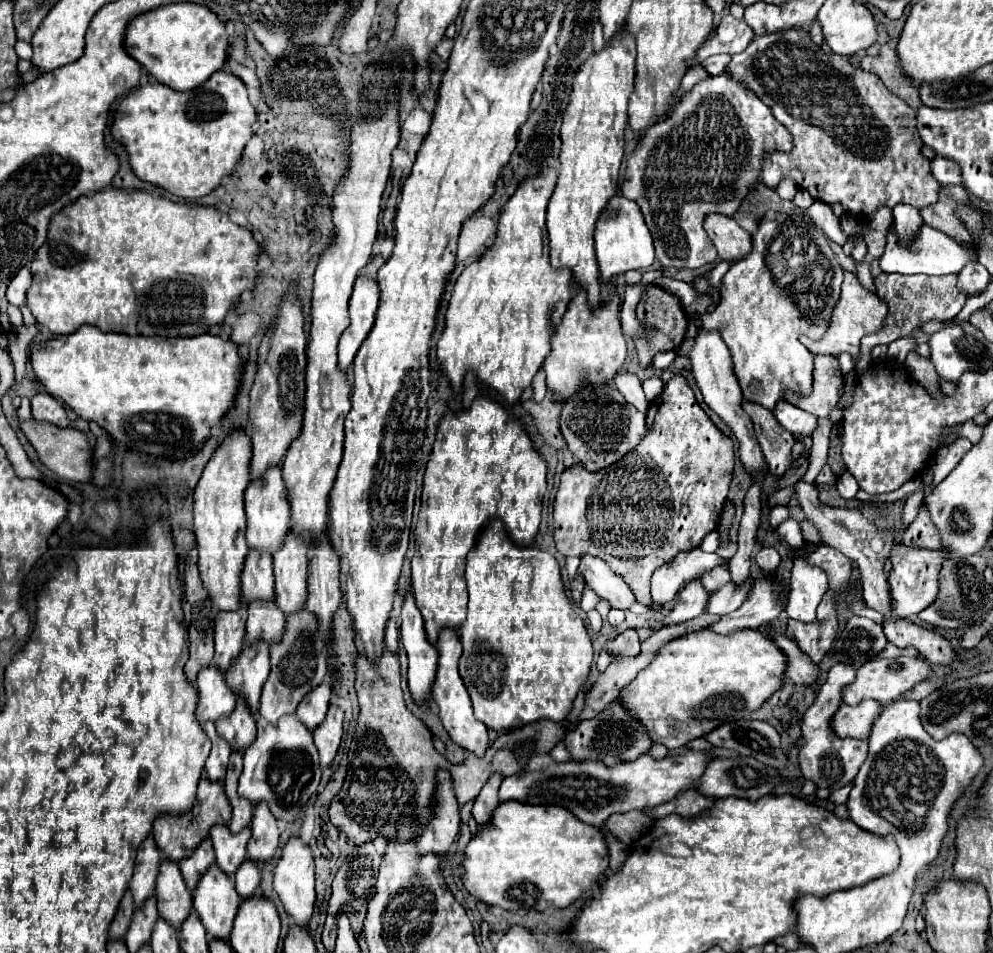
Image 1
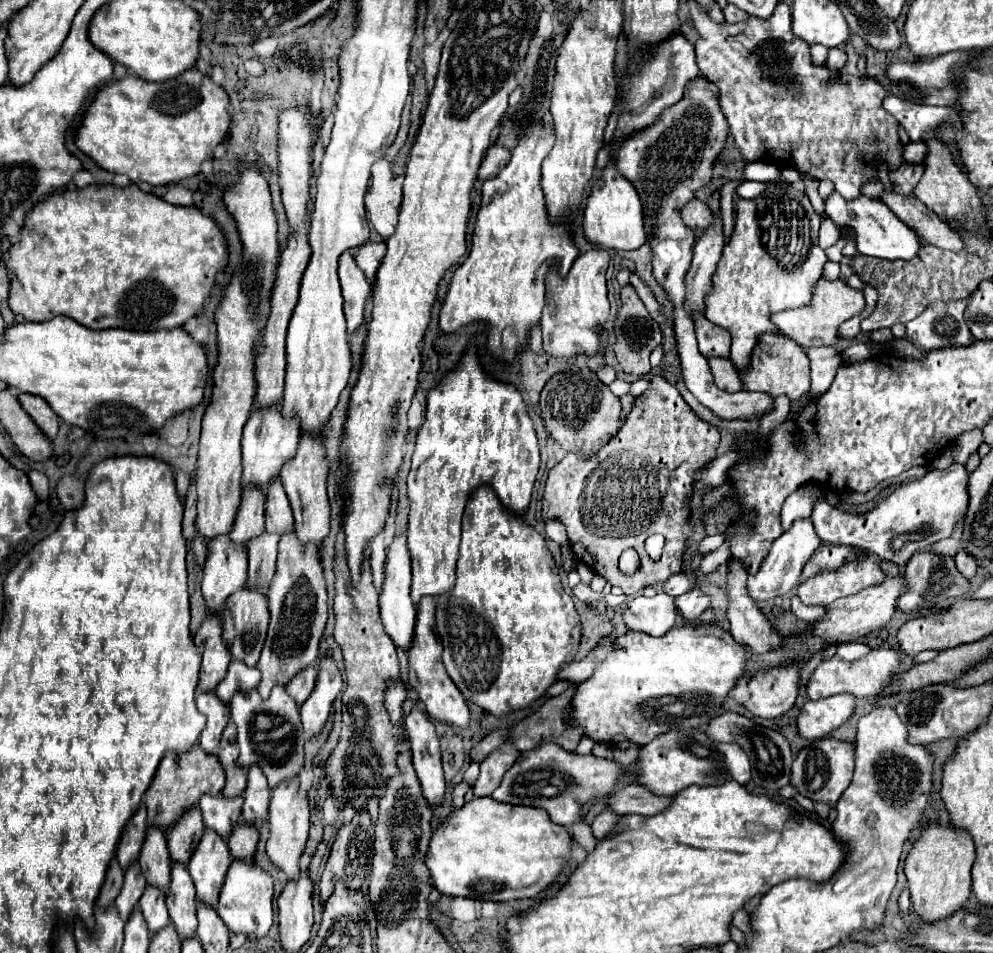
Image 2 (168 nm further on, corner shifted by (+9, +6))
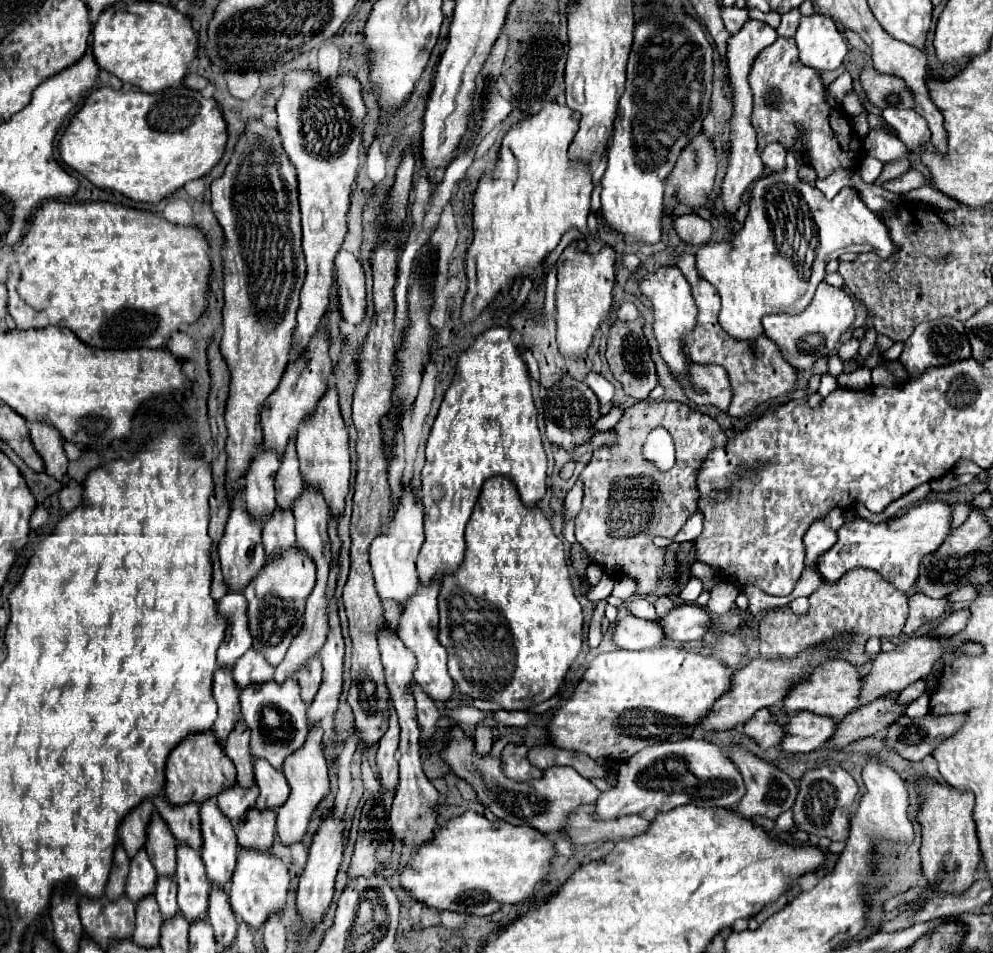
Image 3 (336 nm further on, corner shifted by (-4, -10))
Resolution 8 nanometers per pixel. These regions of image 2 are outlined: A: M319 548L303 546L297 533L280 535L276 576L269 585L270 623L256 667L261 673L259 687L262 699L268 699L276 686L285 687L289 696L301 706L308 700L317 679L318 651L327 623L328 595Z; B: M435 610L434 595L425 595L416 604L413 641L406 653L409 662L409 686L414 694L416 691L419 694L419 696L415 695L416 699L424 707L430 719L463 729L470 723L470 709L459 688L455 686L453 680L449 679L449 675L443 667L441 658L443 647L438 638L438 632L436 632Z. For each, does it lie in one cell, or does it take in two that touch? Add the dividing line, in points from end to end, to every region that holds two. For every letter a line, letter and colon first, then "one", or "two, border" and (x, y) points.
A: two, border (314, 665), (311, 664), (297, 672), (283, 686)
B: one

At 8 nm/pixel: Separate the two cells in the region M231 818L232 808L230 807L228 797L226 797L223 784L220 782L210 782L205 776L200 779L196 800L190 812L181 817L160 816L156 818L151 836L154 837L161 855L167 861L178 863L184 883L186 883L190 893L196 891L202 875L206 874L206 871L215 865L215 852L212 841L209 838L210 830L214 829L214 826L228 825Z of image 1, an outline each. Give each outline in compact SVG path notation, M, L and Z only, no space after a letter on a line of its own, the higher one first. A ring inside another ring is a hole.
M205 776L200 779L197 787L196 800L190 812L181 817L160 816L153 824L151 836L167 861L180 863L182 860L192 856L198 849L198 845L209 837L210 830L214 826L226 826L232 818L232 808L223 784L220 782L210 782Z
M208 837L198 845L198 849L194 851L192 856L178 863L184 883L186 883L190 893L196 891L202 875L206 874L206 871L213 865L215 865L215 852L212 841Z

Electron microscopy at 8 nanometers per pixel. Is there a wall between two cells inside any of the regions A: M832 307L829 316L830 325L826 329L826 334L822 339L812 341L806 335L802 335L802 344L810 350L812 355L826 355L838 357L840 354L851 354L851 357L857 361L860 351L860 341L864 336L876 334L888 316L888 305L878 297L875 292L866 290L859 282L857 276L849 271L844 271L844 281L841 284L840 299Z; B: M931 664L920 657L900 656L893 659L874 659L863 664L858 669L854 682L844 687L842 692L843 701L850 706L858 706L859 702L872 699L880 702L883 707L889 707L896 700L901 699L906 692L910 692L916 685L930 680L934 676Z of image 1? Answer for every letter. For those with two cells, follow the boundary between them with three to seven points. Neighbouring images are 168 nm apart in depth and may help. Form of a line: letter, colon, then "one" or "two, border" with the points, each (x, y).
A: one
B: one

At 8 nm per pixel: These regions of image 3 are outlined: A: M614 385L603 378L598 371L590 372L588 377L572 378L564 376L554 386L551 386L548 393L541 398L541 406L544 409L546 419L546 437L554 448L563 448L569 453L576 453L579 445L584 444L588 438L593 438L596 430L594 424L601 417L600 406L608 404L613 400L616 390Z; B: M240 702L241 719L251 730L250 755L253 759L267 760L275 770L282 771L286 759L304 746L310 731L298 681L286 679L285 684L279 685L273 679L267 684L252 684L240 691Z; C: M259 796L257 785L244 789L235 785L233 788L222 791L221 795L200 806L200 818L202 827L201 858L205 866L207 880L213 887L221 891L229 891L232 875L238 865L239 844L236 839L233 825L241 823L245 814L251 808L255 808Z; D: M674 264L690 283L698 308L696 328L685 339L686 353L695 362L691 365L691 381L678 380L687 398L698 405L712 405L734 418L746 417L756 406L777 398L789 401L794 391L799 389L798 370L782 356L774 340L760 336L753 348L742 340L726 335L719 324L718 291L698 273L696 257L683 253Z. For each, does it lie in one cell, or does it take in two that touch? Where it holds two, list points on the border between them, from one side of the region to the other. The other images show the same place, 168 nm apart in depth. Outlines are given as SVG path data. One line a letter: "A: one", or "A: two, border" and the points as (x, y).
A: two, border (583, 378), (593, 392), (600, 405)
B: one
C: two, border (215, 799), (214, 801), (218, 809), (233, 824)
D: two, border (695, 363), (717, 364), (727, 374), (733, 392), (727, 411)

